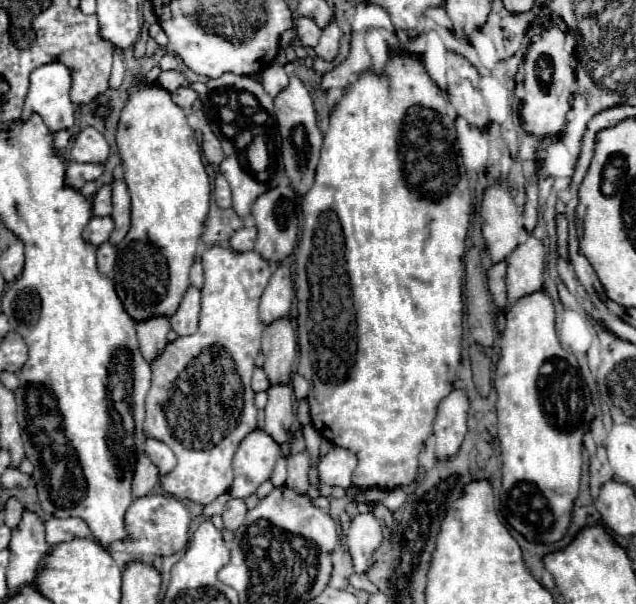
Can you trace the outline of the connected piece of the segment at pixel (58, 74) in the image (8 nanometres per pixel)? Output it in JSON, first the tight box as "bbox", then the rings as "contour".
{"bbox":[21,60,75,132],"contour":[[[55,60],[35,68],[21,118],[37,112],[51,132],[71,128],[75,122],[75,104],[69,98],[69,88],[71,72],[63,62]]]}

